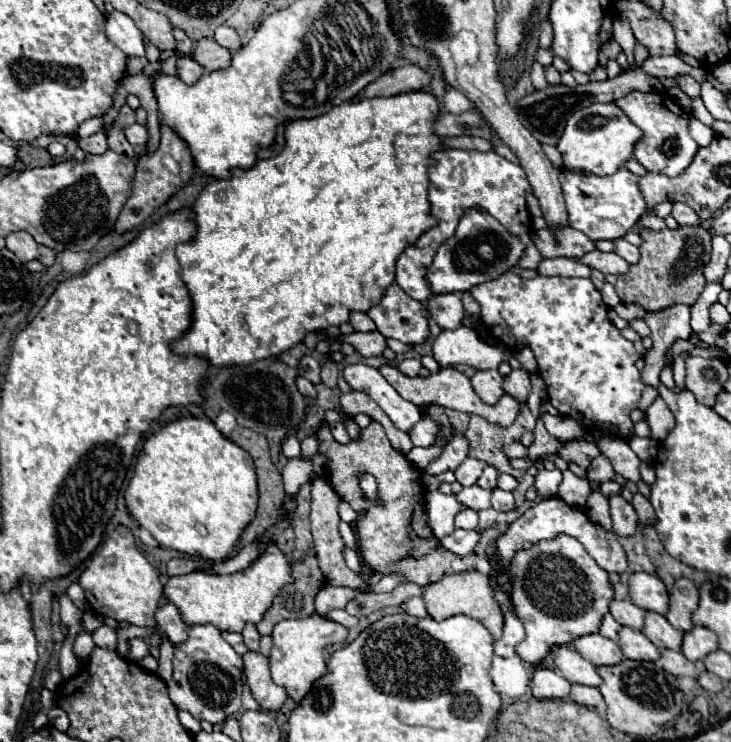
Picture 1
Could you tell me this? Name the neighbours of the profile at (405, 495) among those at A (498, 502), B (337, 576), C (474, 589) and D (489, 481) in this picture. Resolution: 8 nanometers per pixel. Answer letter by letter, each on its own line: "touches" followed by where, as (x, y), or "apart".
A: apart
B: touches (333, 489)
C: touches (438, 580)
D: apart

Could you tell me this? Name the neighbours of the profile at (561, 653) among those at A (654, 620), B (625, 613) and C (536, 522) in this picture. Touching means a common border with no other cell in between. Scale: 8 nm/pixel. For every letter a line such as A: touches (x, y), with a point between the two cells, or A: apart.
A: apart
B: apart
C: apart

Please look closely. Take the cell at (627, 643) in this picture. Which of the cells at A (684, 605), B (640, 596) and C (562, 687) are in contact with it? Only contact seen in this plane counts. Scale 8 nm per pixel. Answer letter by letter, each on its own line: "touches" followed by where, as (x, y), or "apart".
A: apart
B: apart
C: apart

